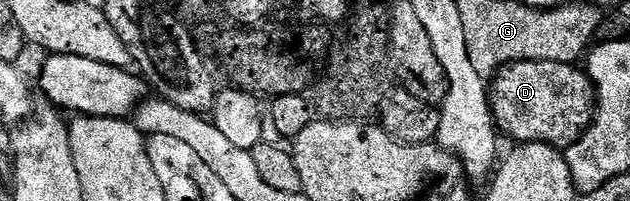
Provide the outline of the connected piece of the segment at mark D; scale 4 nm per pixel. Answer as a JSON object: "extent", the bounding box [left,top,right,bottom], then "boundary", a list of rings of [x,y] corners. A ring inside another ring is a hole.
{"extent":[489,62,599,148],"boundary":[[[513,62],[497,71],[489,90],[489,105],[494,123],[502,135],[510,134],[514,143],[546,142],[549,146],[568,148],[593,125],[599,105],[594,79],[580,65],[572,62]]]}

